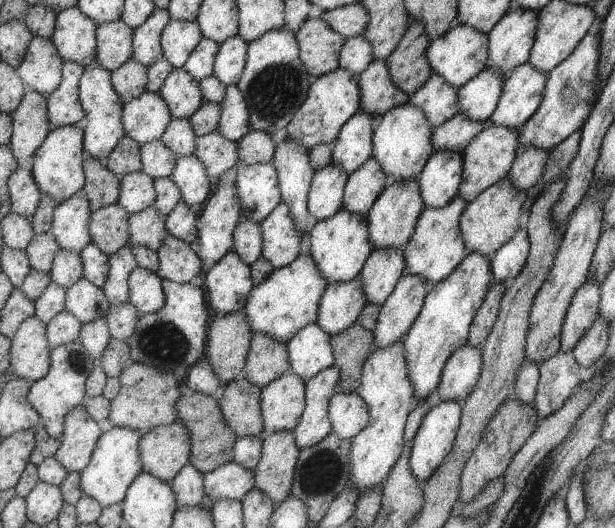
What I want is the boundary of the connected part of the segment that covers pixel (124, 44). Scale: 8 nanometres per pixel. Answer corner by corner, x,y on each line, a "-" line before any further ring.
123,19
98,26
98,58
95,63
105,65
112,72
121,68
126,62
134,58
134,28

